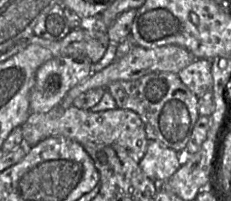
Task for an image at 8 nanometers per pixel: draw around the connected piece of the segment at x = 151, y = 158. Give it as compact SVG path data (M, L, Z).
M149 140L139 166L148 178L156 183L162 183L170 178L181 167L181 164L178 152L157 141Z

